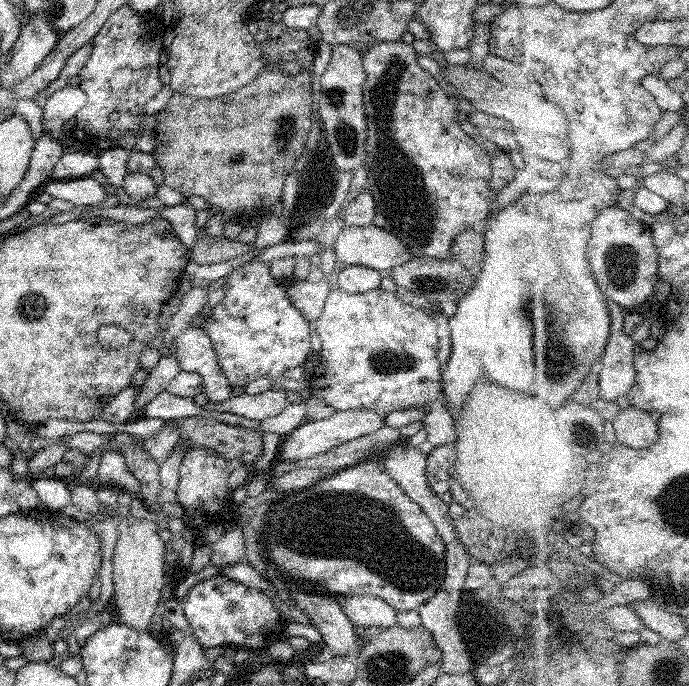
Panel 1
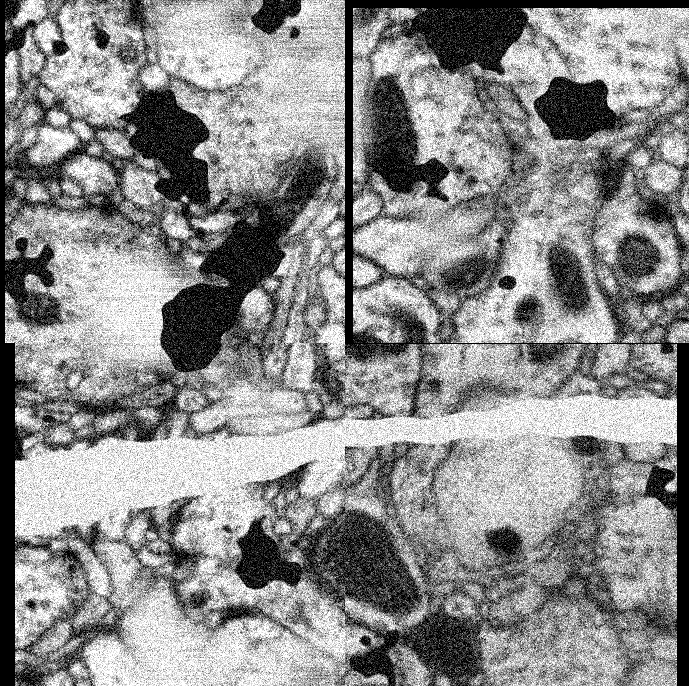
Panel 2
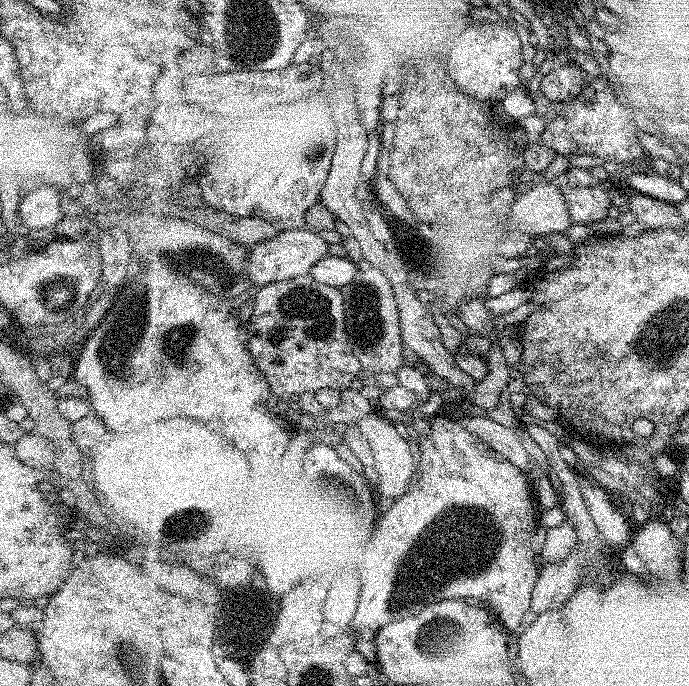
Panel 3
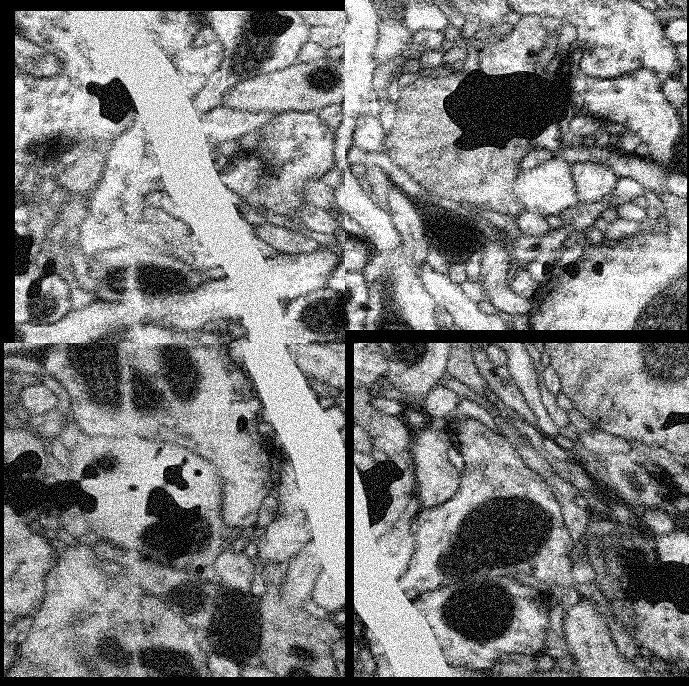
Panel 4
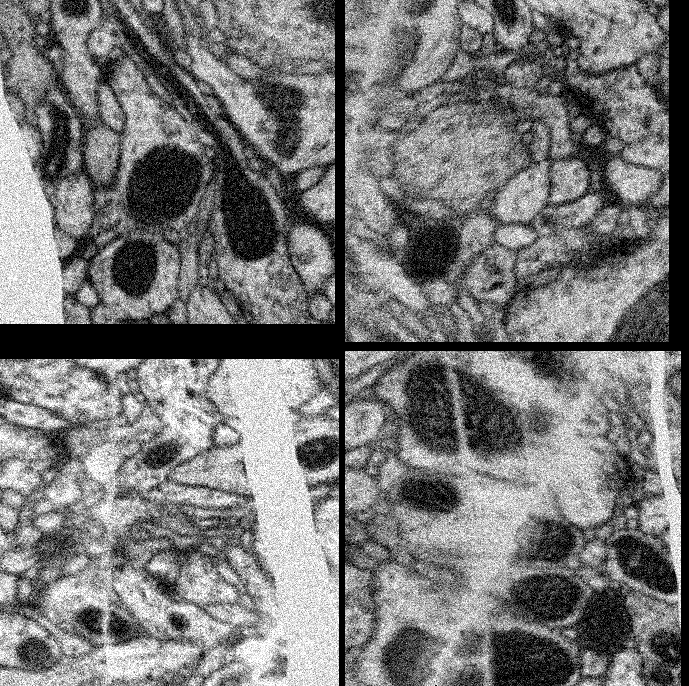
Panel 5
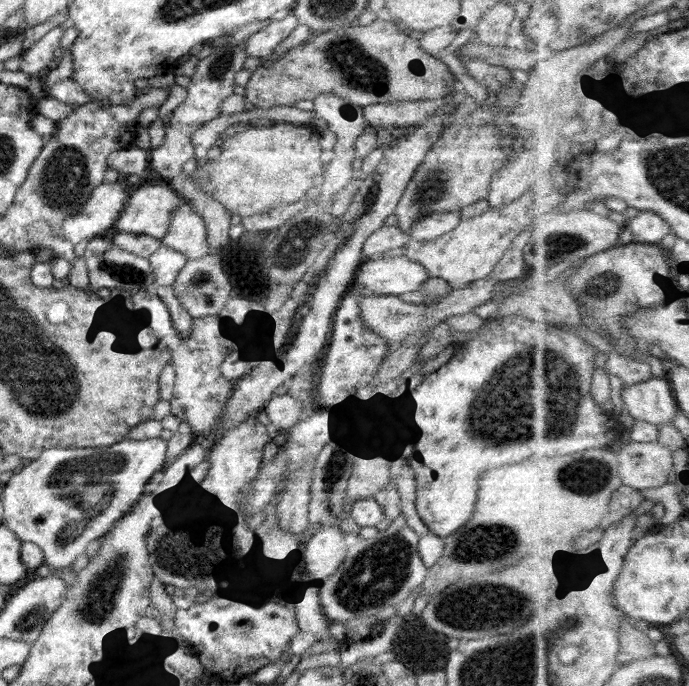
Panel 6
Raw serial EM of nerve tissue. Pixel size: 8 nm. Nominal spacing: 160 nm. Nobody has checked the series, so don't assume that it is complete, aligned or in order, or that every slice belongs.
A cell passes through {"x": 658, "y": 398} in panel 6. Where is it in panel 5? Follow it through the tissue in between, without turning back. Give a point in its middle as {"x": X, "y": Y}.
{"x": 359, "y": 423}

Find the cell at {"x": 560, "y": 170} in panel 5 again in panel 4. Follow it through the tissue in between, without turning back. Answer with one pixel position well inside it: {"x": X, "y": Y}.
{"x": 597, "y": 182}

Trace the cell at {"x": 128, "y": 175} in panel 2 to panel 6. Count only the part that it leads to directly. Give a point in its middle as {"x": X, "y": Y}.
{"x": 184, "y": 232}

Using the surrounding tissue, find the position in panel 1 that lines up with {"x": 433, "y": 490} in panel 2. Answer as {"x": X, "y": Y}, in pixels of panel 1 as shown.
{"x": 456, "y": 478}

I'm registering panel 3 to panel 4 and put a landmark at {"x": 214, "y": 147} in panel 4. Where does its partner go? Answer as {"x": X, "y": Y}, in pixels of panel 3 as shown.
{"x": 199, "y": 142}

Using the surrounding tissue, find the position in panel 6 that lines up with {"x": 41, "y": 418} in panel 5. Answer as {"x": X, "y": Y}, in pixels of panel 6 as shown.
{"x": 615, "y": 44}

